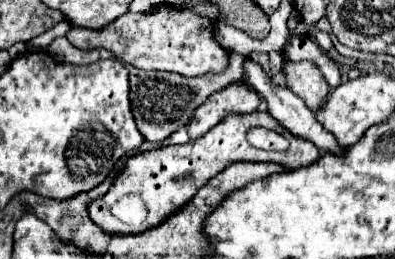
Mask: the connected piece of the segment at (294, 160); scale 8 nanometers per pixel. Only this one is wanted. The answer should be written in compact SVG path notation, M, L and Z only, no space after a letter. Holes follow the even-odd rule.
M254 111L250 115L230 115L230 119L224 119L222 123L218 123L218 127L210 129L206 135L202 135L196 141L190 141L186 145L168 145L164 149L156 149L156 151L144 151L138 153L134 157L128 159L124 171L116 177L114 185L110 187L110 191L102 197L90 203L88 211L90 211L90 219L94 219L94 223L98 223L106 233L116 233L116 235L130 235L130 233L142 233L146 229L152 229L156 225L160 225L168 215L172 215L174 211L178 211L180 207L184 207L196 193L200 187L204 187L214 175L218 175L220 171L224 171L228 165L238 163L238 161L272 161L278 163L286 169L298 169L298 167L308 167L312 163L316 163L320 157L320 151L306 139L298 139L292 133L286 133L284 127L280 127L280 123L268 115L268 111ZM268 125L268 129L284 135L290 141L290 149L284 153L264 153L260 149L254 149L248 141L246 141L246 131L252 127L264 127Z

